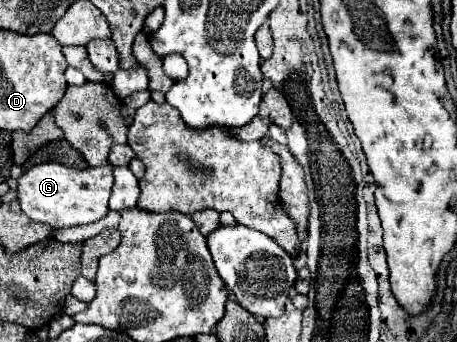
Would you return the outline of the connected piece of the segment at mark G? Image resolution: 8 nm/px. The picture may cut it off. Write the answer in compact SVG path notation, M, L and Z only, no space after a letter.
M42 163L18 179L18 203L32 221L46 223L52 229L70 229L106 217L112 181L114 177L108 165L72 169L58 163Z

